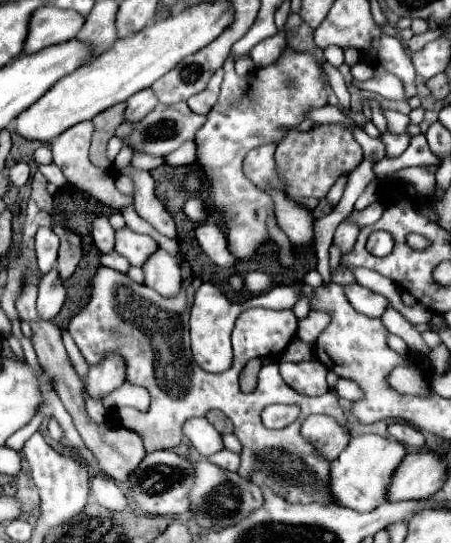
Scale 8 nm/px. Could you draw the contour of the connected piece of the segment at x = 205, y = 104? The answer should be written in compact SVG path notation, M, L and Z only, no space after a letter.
M218 70L218 72L210 78L208 86L206 86L200 94L196 94L196 96L192 96L192 98L188 100L188 106L192 108L192 112L208 114L208 112L214 108L214 104L216 104L216 100L218 100L218 94L220 94L222 74L224 74L224 72L222 72L222 70Z

